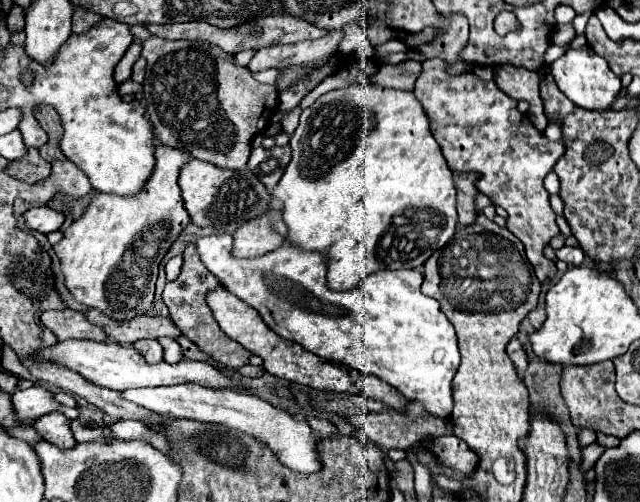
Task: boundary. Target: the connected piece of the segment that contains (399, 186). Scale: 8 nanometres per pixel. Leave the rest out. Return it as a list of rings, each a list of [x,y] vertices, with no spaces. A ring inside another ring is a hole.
[[[351,84],[347,88],[331,90],[315,100],[313,106],[301,112],[301,120],[297,130],[291,136],[291,164],[285,168],[283,178],[279,180],[273,194],[283,202],[283,220],[289,228],[287,240],[303,250],[319,250],[329,256],[329,270],[327,270],[327,284],[333,290],[351,290],[361,284],[371,272],[379,270],[399,270],[399,268],[419,268],[425,260],[439,248],[443,248],[455,234],[457,228],[457,210],[455,210],[455,180],[453,170],[449,168],[447,160],[441,156],[441,148],[431,132],[431,120],[423,110],[423,104],[415,98],[413,92],[405,90],[389,90],[383,86],[359,86]]]

